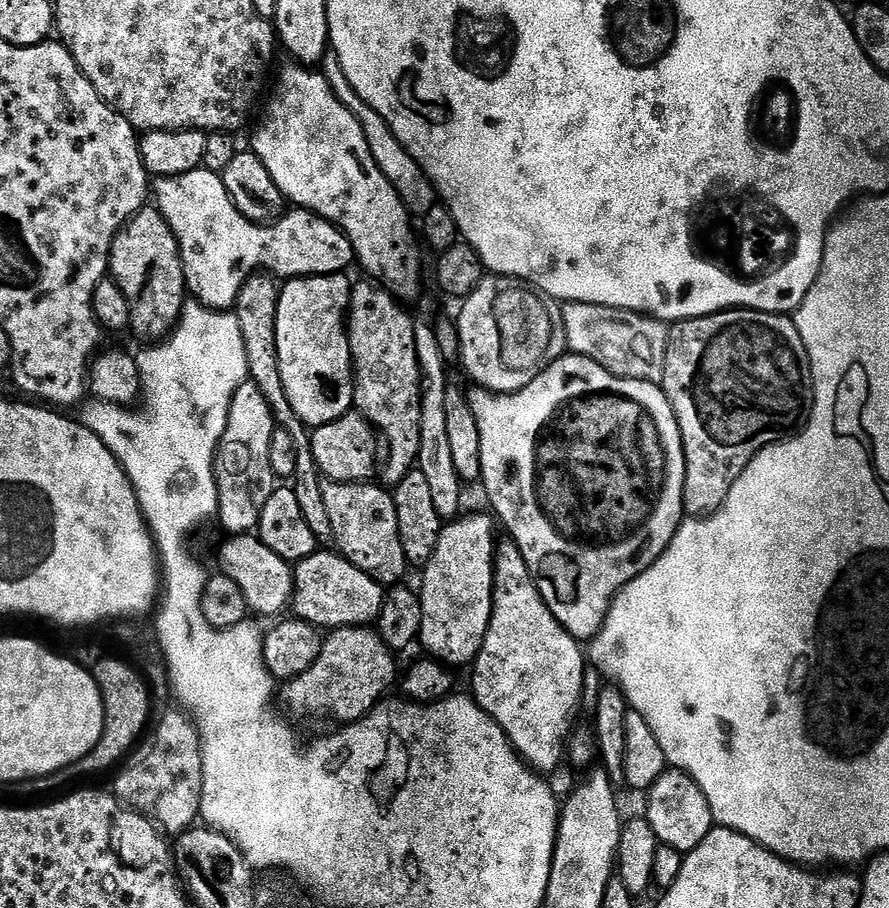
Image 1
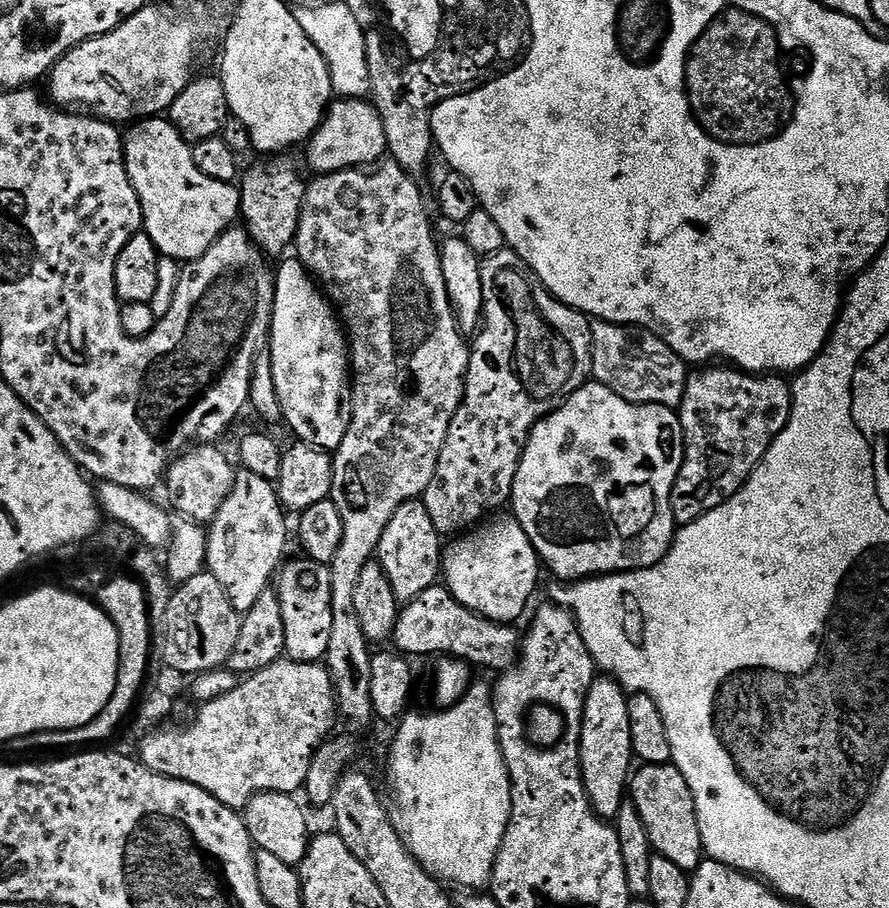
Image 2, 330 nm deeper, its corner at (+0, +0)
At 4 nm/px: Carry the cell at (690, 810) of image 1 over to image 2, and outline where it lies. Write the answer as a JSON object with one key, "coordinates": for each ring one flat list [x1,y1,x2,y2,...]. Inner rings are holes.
{"coordinates":[[671,763,650,764,639,770,630,780,630,799,636,803,646,834,650,834,653,853,670,858,689,874,695,872,706,853,688,780]]}

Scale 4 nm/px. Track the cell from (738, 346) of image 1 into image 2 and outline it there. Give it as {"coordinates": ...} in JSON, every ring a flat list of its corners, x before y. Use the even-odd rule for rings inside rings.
{"coordinates":[[704,366,693,371,686,382,684,397,678,409,680,425,684,431,684,461,670,498,677,525,692,524,738,494,778,434,788,425,791,413,792,385,783,375,741,372,735,366]]}

